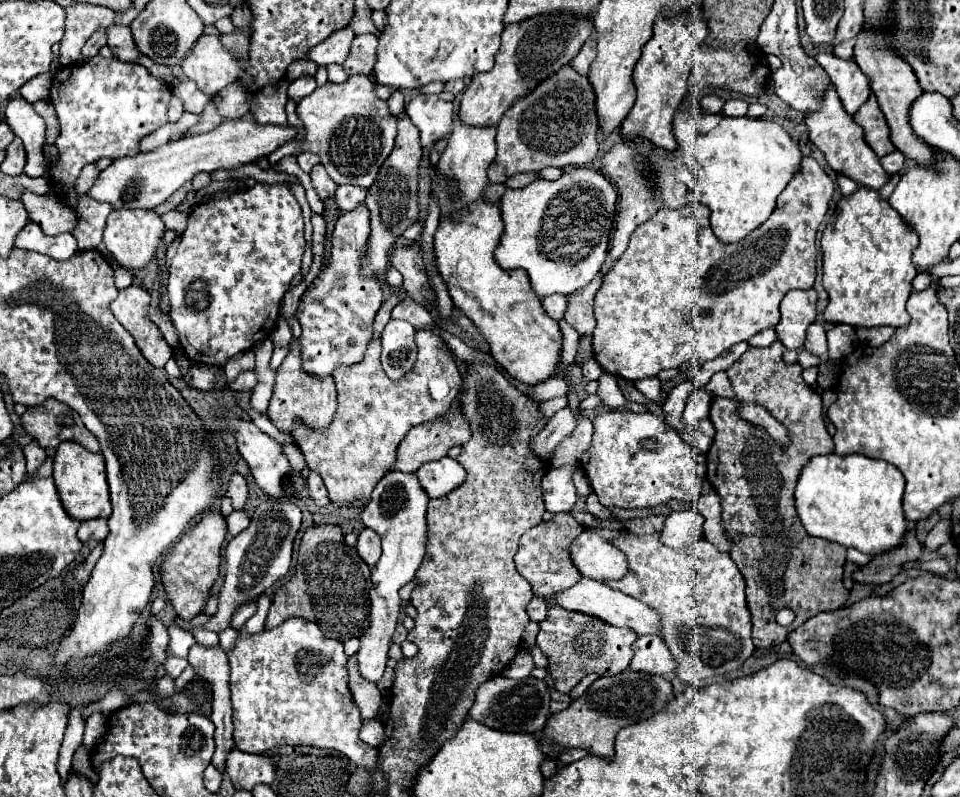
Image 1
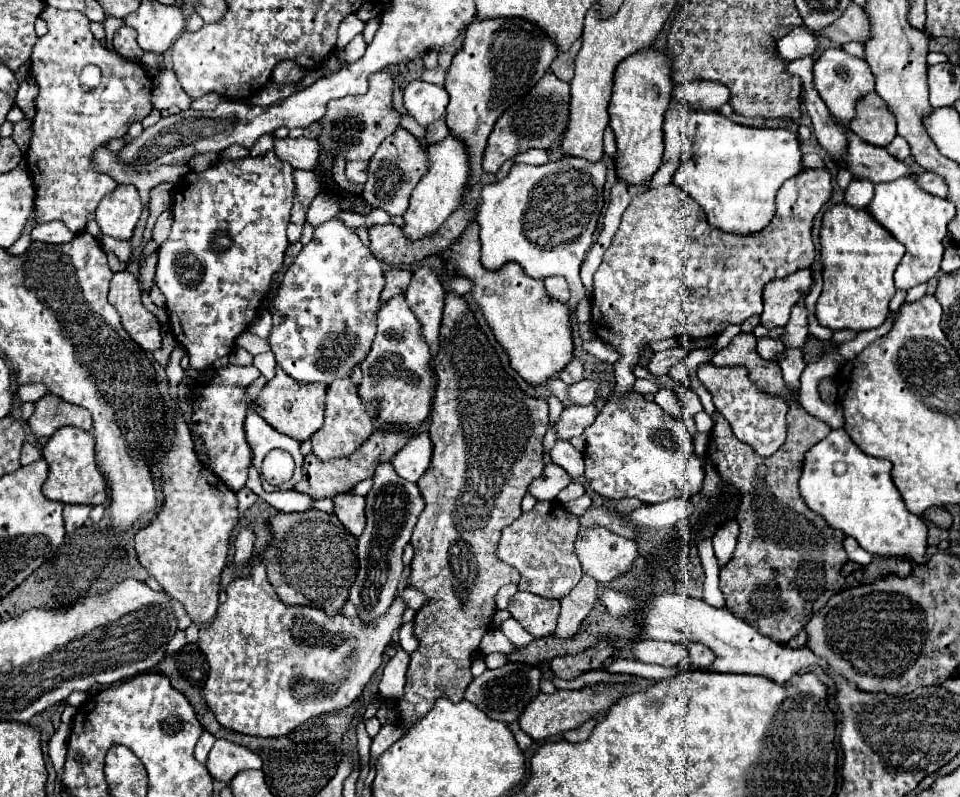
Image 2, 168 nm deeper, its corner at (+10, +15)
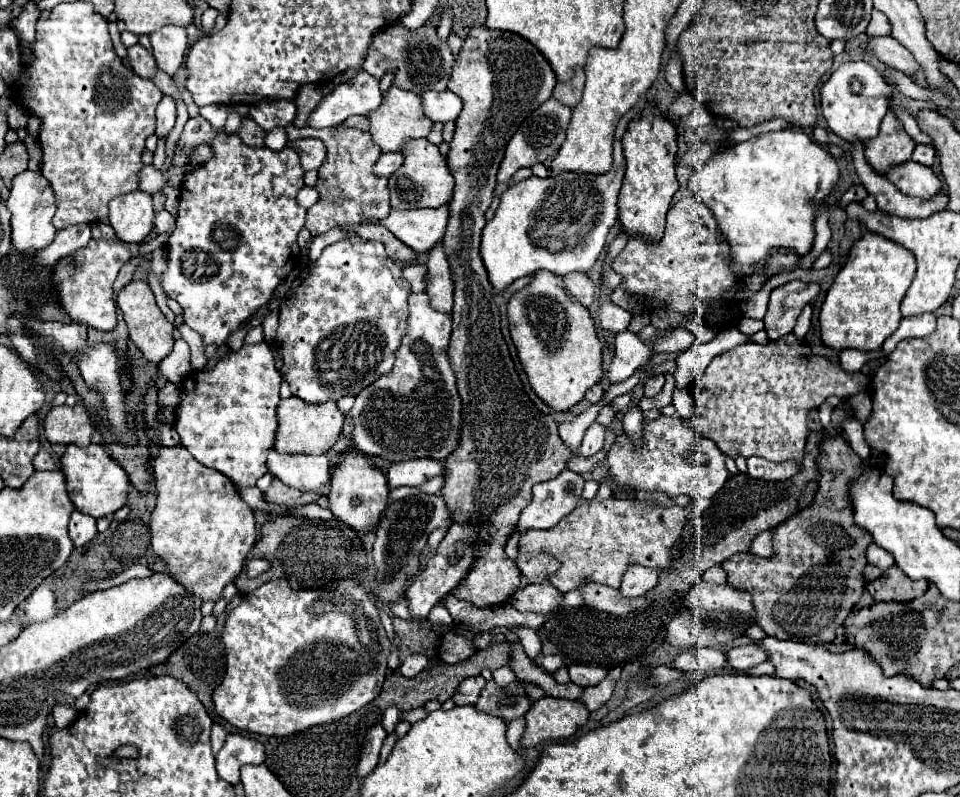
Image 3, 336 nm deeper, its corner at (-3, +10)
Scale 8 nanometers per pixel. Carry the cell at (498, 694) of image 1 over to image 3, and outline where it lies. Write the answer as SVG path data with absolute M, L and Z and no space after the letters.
M487 681L475 703L475 709L495 717L503 717L505 721L521 717L531 707L531 701L521 685L521 681L515 681L509 687L501 689L495 681Z

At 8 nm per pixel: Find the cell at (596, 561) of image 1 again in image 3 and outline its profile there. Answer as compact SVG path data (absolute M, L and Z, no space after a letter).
M631 565L623 575L623 583L619 587L623 597L641 597L651 591L659 583L659 573L649 567Z

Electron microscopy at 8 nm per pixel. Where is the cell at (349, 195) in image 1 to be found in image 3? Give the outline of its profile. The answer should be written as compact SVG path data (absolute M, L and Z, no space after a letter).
M401 151L383 153L383 155L379 157L379 161L375 163L375 173L389 177L389 175L395 173L401 165L403 165L403 153L401 153Z

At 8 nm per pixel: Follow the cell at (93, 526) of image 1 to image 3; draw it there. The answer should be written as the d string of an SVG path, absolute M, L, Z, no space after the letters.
M73 511L69 521L69 537L73 539L73 547L81 547L91 541L97 533L95 519L91 515L83 515L81 511Z

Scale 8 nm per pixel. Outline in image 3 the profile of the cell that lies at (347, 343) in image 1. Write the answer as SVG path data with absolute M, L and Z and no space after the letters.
M349 235L349 237L341 239L341 241L325 247L323 253L321 253L321 257L309 265L309 273L301 273L293 281L289 293L283 299L283 305L279 307L279 327L277 327L277 335L275 335L273 343L271 343L271 351L275 355L275 367L281 373L283 381L287 381L291 393L295 397L299 397L301 401L311 403L311 405L313 403L325 403L329 399L331 401L339 401L345 395L357 395L359 391L363 391L365 387L369 387L373 381L377 381L381 375L387 375L393 369L395 353L397 353L397 349L401 345L401 337L403 337L403 333L407 333L407 313L409 313L407 297L409 295L411 295L409 281L403 279L401 267L397 267L395 261L387 257L385 247L381 243L377 243L377 241L365 241L365 239L357 237L357 235Z

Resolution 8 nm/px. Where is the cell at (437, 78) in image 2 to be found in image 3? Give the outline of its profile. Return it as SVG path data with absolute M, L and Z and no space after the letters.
M425 23L417 31L409 31L401 25L393 25L393 39L375 37L371 43L369 55L363 63L363 69L379 81L383 79L385 73L391 71L395 73L395 87L421 95L423 91L429 91L429 89L445 91L451 75L451 65L453 65L453 53L449 45L437 37L435 23Z

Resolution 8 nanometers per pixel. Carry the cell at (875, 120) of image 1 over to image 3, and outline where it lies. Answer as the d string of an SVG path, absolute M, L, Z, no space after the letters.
M887 113L881 123L879 135L867 141L865 159L877 173L887 175L891 167L909 161L913 149L915 141L911 141L911 137L905 133L899 119L893 113Z

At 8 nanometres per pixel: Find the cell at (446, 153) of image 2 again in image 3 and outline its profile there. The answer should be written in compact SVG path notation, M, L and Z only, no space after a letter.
M447 205L439 209L419 209L419 211L399 211L391 209L383 225L405 245L417 253L427 253L437 241L443 239L449 221Z

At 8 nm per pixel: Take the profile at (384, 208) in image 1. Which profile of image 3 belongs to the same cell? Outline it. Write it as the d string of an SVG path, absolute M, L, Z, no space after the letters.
M427 139L409 141L403 149L405 163L389 177L391 189L391 207L397 209L417 209L417 207L439 207L451 199L453 193L453 177L445 163L445 157L439 153L437 145Z

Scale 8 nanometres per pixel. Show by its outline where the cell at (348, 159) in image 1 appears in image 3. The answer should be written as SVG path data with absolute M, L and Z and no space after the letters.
M399 87L389 89L389 93L383 97L383 105L369 115L369 121L371 121L373 141L383 149L383 153L397 151L411 139L427 137L433 129L433 121L429 117L425 117L425 113L423 113L421 97L411 91L403 91Z

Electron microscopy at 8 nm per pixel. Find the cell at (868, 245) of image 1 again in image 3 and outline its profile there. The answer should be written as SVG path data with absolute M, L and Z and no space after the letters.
M867 233L865 237L857 239L849 251L847 263L835 275L833 285L825 295L825 301L823 301L823 307L819 313L821 343L825 347L835 349L837 353L843 349L857 349L863 353L881 349L883 341L899 327L899 321L901 321L899 305L913 281L913 275L915 275L915 257L907 249L903 249L897 243L893 243L891 239L885 239L875 233Z

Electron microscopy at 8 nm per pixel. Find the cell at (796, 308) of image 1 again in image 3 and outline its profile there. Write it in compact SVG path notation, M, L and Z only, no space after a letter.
M787 281L785 285L773 289L769 297L767 313L763 317L767 337L775 341L791 333L801 309L811 299L815 299L817 293L819 293L819 285L805 281Z

